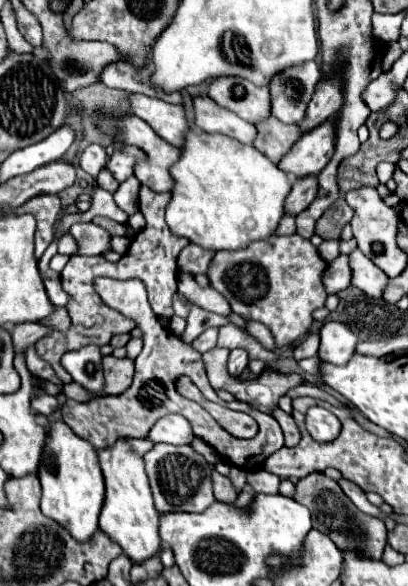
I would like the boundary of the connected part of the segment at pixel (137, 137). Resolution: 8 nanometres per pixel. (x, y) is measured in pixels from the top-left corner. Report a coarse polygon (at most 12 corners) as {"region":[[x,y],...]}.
{"region":[[99,109],[95,127],[125,145],[141,147],[141,185],[171,191],[169,167],[181,149],[163,141],[143,119]]}

